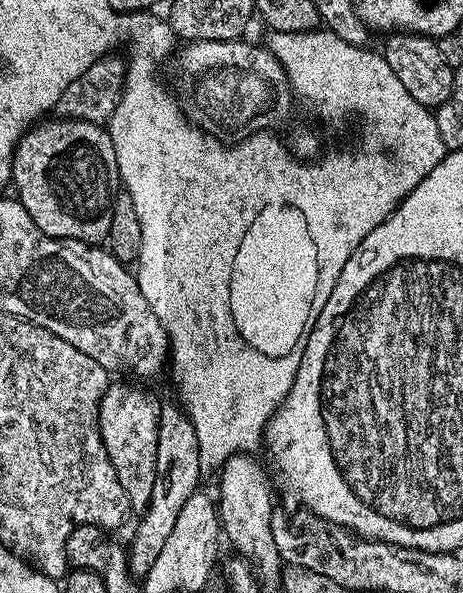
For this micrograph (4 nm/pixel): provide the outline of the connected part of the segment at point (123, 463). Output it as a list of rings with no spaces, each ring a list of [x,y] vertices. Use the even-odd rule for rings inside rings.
[[[108,384],[99,404],[99,434],[113,463],[113,471],[117,471],[117,479],[123,481],[131,513],[135,515],[144,513],[149,503],[148,496],[153,495],[156,424],[157,401],[149,394],[139,393],[135,385]]]

